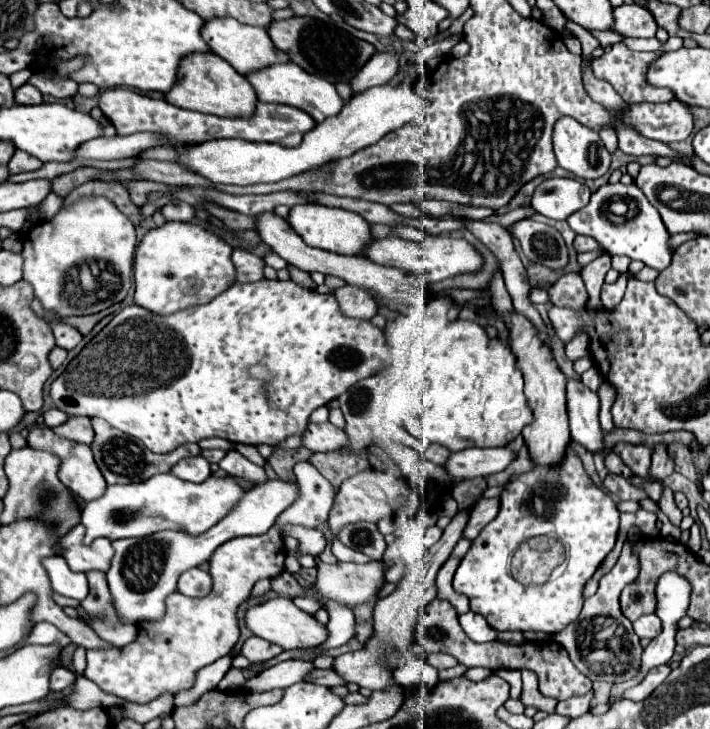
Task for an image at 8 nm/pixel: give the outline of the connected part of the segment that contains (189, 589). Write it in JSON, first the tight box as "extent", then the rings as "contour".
{"extent":[177,568,211,598],"contour":[[[191,568],[191,570],[183,572],[183,576],[179,578],[177,590],[185,596],[201,598],[201,596],[209,594],[209,590],[211,590],[211,576],[199,568]]]}

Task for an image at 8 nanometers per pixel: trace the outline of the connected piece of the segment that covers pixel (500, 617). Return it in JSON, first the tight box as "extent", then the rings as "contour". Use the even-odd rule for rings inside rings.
{"extent":[453,444,619,634],"contour":[[[571,444],[565,450],[563,462],[555,466],[535,466],[533,470],[525,474],[515,474],[507,480],[501,496],[501,506],[499,506],[499,516],[487,524],[481,534],[473,540],[473,546],[469,552],[463,556],[455,578],[453,578],[453,588],[457,594],[465,594],[469,598],[469,610],[475,614],[481,614],[487,624],[497,630],[519,630],[519,632],[547,632],[555,634],[561,632],[567,624],[571,624],[581,608],[583,608],[583,586],[587,580],[595,574],[595,570],[601,566],[605,556],[613,550],[615,540],[617,540],[617,528],[619,528],[619,512],[615,508],[615,502],[599,490],[591,478],[587,476],[579,456],[571,448]],[[533,536],[551,536],[563,542],[565,554],[567,554],[567,568],[559,576],[559,580],[549,580],[541,586],[523,586],[511,576],[511,558],[513,552],[519,548],[521,542],[533,538]]]}

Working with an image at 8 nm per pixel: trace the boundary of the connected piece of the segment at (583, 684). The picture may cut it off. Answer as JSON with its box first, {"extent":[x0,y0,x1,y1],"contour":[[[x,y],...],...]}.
{"extent":[415,600,591,700],"contour":[[[433,600],[419,616],[419,624],[415,628],[415,640],[425,652],[447,652],[459,660],[459,664],[465,664],[469,668],[481,666],[487,670],[497,668],[515,668],[515,670],[533,670],[539,676],[539,692],[543,696],[551,696],[555,700],[567,700],[573,696],[583,696],[591,690],[591,680],[573,666],[567,652],[557,644],[505,644],[499,640],[477,644],[467,638],[463,628],[459,626],[459,616],[455,614],[455,608],[449,606],[445,600]]]}

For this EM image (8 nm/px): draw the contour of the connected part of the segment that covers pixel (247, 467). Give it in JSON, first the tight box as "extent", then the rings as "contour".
{"extent":[219,450,267,484],"contour":[[[229,450],[227,456],[219,462],[219,468],[225,470],[229,476],[233,478],[243,478],[247,482],[253,484],[263,484],[267,482],[265,470],[261,466],[255,466],[253,462],[249,462],[245,456],[241,456],[237,450]]]}

